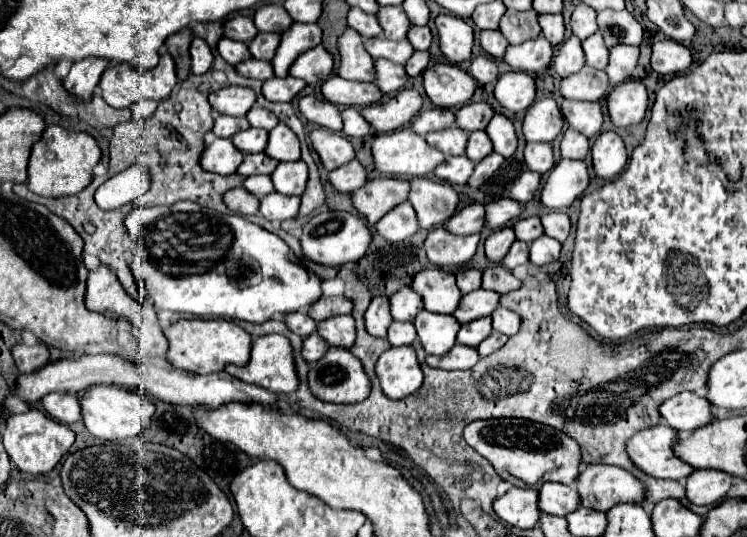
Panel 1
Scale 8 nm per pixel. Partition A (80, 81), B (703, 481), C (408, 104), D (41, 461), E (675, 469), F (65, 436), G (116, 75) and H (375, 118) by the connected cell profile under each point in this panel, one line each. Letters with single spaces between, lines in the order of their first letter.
A
B
C H
D F
E
G

